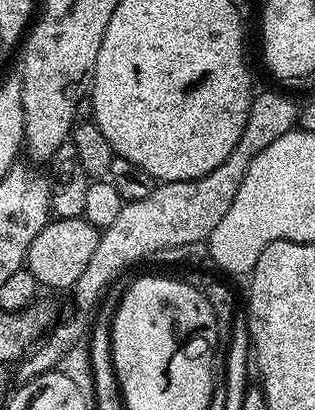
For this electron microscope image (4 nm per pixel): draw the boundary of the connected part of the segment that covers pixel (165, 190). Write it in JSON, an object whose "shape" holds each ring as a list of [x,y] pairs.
{"shape":[[[278,91],[257,92],[250,103],[248,120],[245,121],[236,149],[211,174],[184,182],[157,184],[152,193],[141,201],[125,202],[119,216],[101,230],[87,268],[70,288],[74,308],[68,310],[64,318],[61,316],[42,341],[19,360],[17,378],[19,375],[19,380],[26,382],[44,372],[55,370],[61,364],[62,357],[82,335],[84,337],[87,334],[90,318],[97,314],[107,290],[126,273],[124,271],[128,267],[144,257],[157,256],[168,248],[207,240],[224,214],[228,213],[251,160],[272,145],[273,141],[284,137],[284,133],[295,130],[299,110],[297,102],[294,104],[288,96]]]}

